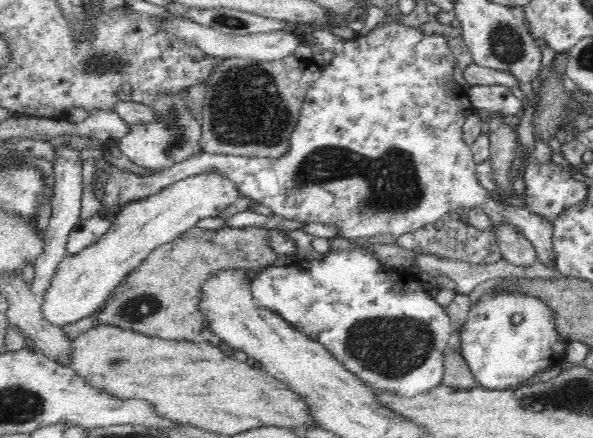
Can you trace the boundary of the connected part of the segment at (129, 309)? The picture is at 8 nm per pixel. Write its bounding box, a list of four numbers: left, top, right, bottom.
[95,225,278,341]

